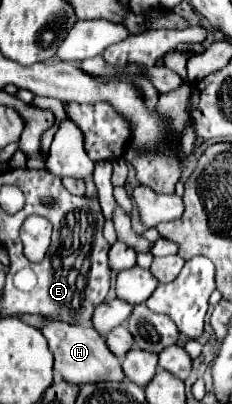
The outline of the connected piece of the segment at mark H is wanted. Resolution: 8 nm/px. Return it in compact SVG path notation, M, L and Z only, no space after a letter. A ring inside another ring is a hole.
M48 321L46 327L42 329L42 335L48 339L50 351L54 355L54 369L62 375L66 383L82 387L86 383L102 383L102 379L126 381L126 375L122 371L122 361L108 351L104 337L98 331L94 331L94 327Z

